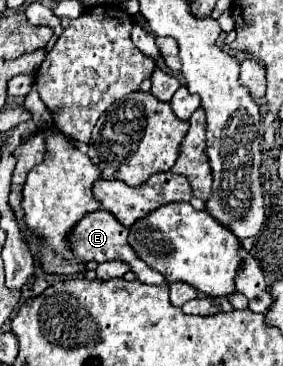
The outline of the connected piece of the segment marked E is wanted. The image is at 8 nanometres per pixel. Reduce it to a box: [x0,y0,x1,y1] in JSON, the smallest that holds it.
[66,210,168,286]

